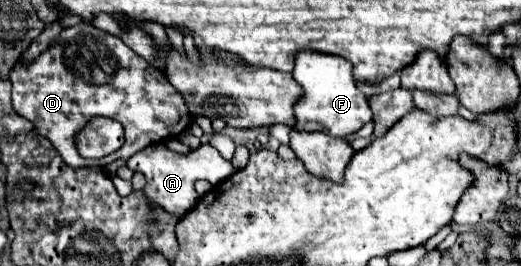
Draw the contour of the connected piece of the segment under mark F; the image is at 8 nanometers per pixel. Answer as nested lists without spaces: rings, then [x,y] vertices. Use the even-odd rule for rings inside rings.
[[[303,49],[295,55],[293,79],[305,89],[305,95],[295,105],[299,127],[313,125],[331,137],[347,137],[373,119],[367,97],[357,89],[351,69],[351,63],[337,55],[311,49]]]

